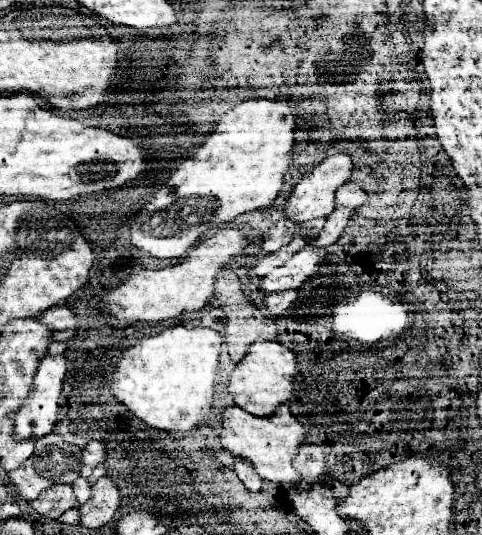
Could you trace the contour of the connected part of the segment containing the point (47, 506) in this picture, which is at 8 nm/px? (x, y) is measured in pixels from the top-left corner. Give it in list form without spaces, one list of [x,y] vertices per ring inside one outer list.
[[[53,485],[45,489],[35,501],[31,501],[31,507],[47,519],[57,519],[67,509],[73,509],[75,503],[77,499],[73,495],[71,485]]]

